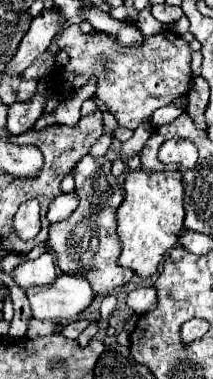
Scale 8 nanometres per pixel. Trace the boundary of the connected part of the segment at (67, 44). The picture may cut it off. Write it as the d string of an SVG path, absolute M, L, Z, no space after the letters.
M67 27L57 43L71 57L71 61L55 75L55 83L61 85L59 91L75 93L95 75L99 79L97 97L109 107L121 127L135 131L141 123L151 121L155 109L169 105L191 89L191 49L173 33L147 37L141 47L121 47L103 33L85 35L79 27Z

